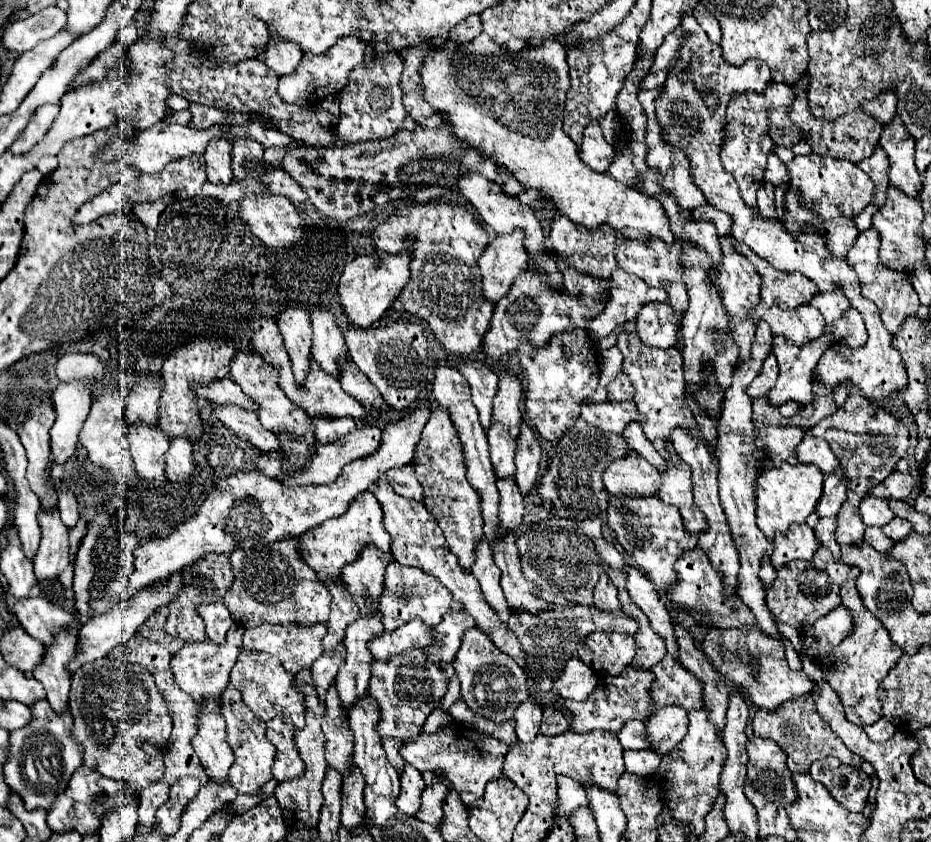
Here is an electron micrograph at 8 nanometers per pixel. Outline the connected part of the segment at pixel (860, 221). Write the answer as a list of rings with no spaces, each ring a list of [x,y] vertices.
[[[867,206],[863,212],[859,212],[853,220],[855,224],[859,226],[859,230],[865,230],[865,228],[871,228],[871,216],[875,212],[875,206]]]

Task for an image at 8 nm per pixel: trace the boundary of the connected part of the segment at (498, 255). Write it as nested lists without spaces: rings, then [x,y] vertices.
[[[515,230],[509,236],[497,236],[477,260],[483,276],[483,296],[489,302],[499,302],[511,290],[517,276],[527,272],[527,252],[523,248],[523,232]]]

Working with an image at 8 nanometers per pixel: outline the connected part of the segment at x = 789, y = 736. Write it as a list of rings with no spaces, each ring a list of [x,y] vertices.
[[[803,694],[795,700],[787,700],[787,704],[779,706],[777,710],[765,710],[759,708],[753,716],[753,734],[761,736],[761,738],[771,738],[779,744],[779,748],[783,748],[783,752],[787,754],[787,768],[791,772],[809,772],[809,766],[815,760],[825,760],[829,756],[839,758],[843,764],[849,766],[861,766],[863,758],[853,754],[831,730],[831,726],[817,714],[817,708],[813,704],[811,694]]]

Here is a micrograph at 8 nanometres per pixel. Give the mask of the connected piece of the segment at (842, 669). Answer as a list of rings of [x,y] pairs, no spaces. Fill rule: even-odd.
[[[853,580],[843,582],[839,596],[841,596],[841,604],[851,612],[853,630],[839,646],[833,648],[833,652],[829,654],[833,658],[823,658],[817,664],[825,672],[825,682],[839,694],[847,720],[857,726],[867,726],[881,718],[881,700],[877,696],[877,688],[881,680],[889,674],[889,670],[897,664],[903,650],[891,640],[883,624],[863,606]]]

